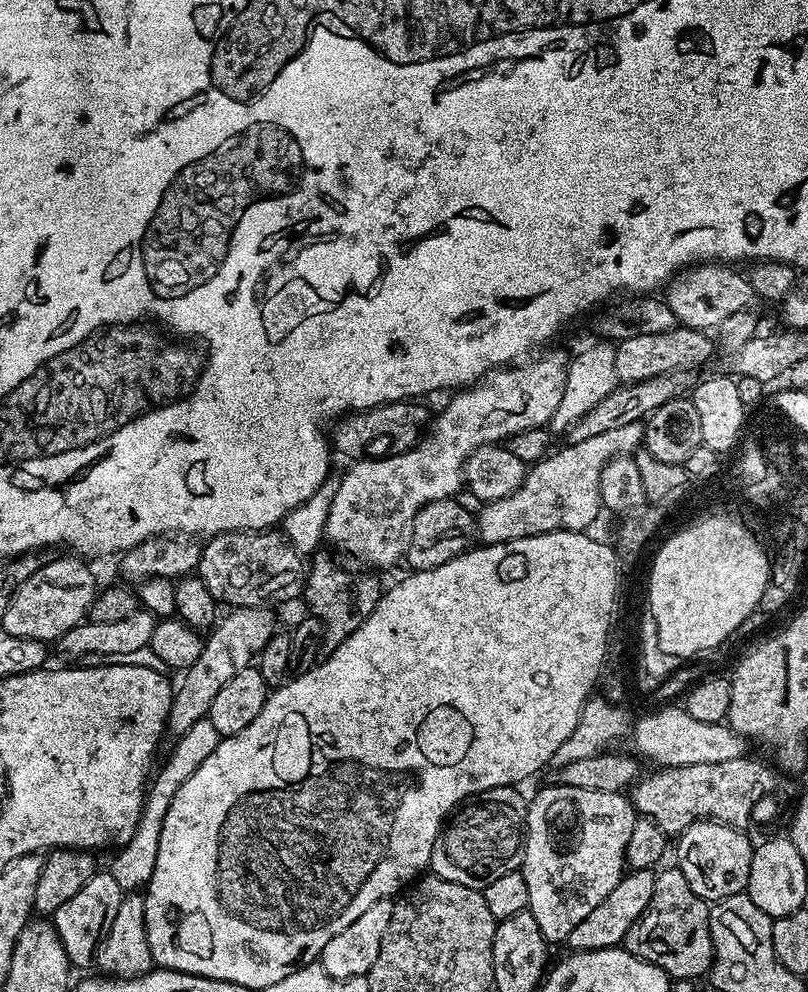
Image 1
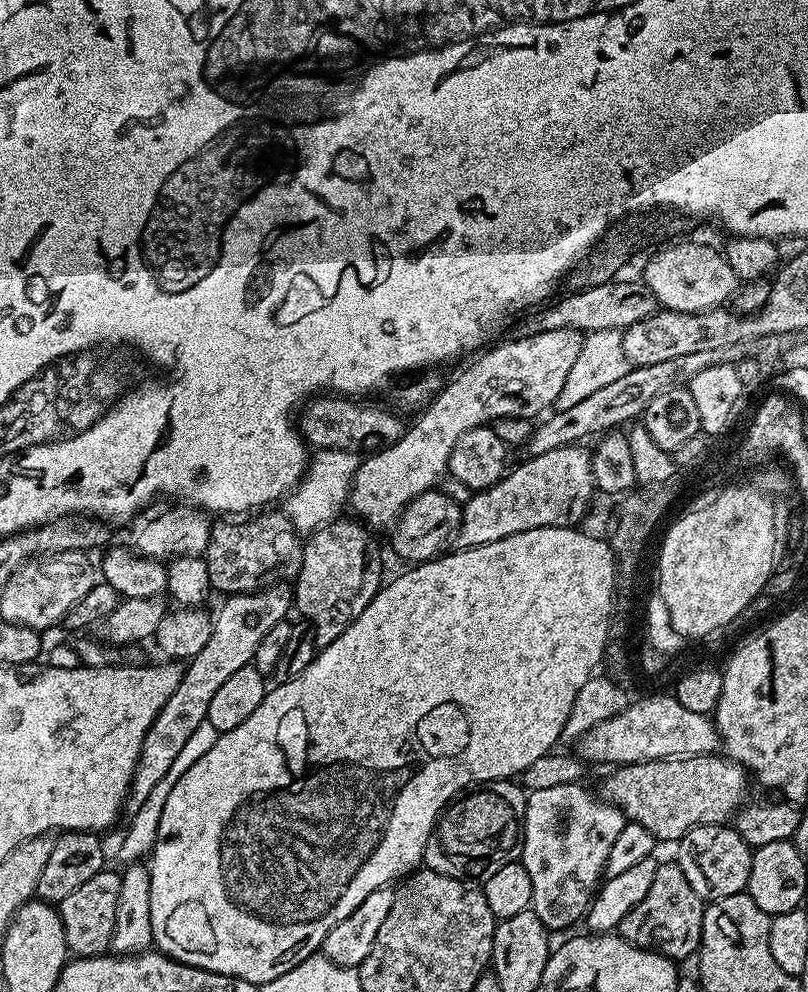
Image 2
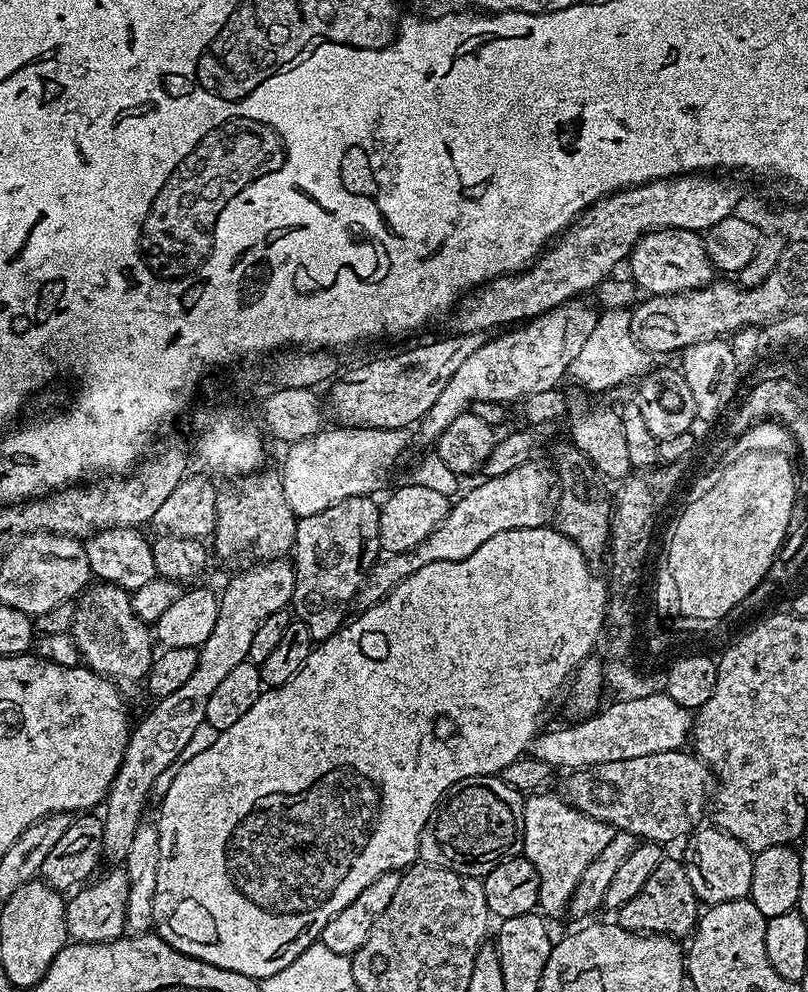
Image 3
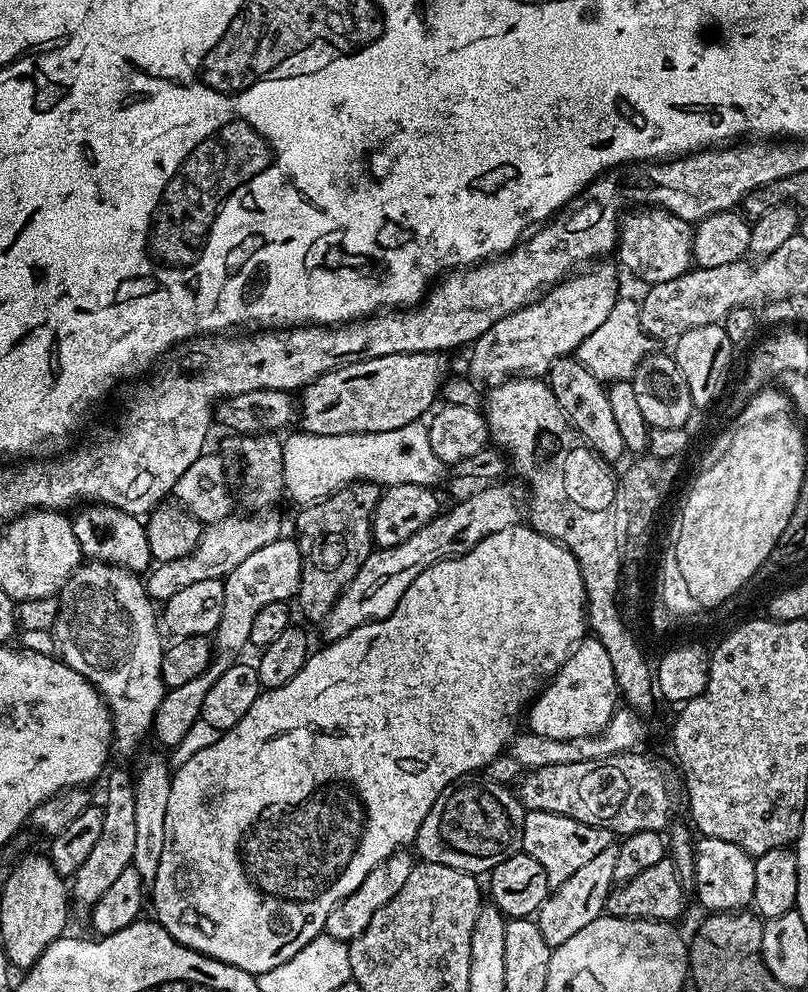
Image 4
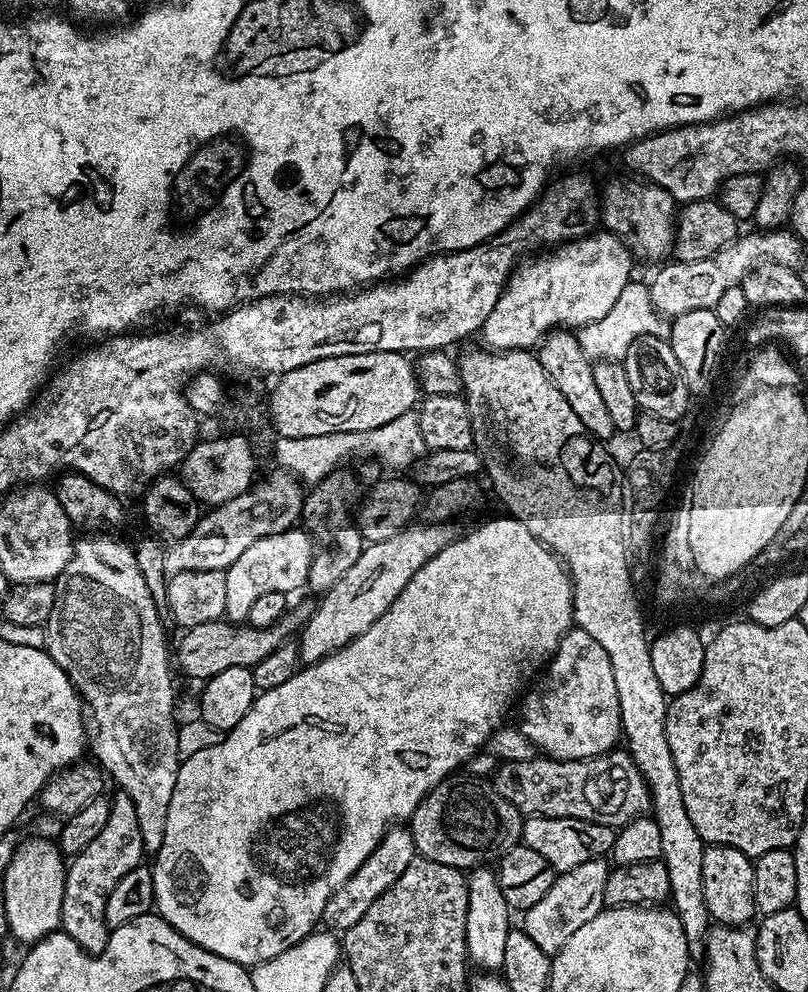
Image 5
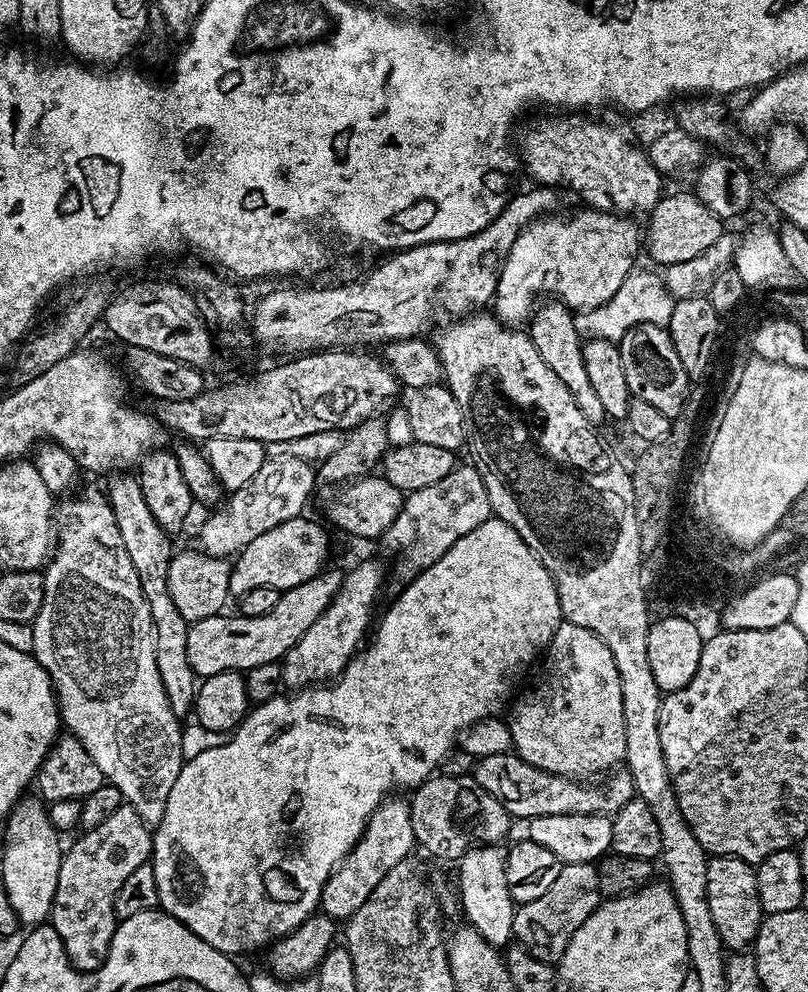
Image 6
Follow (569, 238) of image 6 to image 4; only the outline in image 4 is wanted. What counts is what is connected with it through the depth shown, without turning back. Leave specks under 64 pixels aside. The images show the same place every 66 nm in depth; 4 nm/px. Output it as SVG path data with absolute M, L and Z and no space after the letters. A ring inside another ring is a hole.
M608 262L593 263L584 270L589 272L569 275L514 314L506 314L494 322L494 326L471 345L471 379L491 386L514 376L540 378L550 370L555 360L571 357L582 340L606 322L615 308L617 269L604 263Z

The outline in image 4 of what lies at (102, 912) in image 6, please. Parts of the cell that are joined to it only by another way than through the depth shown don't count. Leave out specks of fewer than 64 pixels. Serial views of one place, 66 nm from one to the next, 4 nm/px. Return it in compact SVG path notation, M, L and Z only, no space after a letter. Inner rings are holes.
M112 772L108 776L108 793L104 796L102 807L102 835L98 842L92 844L89 856L82 866L78 866L76 875L70 880L70 900L80 912L87 913L106 894L106 890L122 874L122 870L130 867L134 858L135 823L134 823L134 783L133 773Z

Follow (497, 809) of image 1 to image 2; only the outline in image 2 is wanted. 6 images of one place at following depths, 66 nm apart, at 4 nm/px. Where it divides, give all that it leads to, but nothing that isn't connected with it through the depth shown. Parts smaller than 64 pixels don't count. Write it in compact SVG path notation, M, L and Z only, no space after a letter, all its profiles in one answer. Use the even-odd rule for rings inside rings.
M511 779L491 781L491 783L453 799L448 807L441 811L436 821L436 829L433 830L432 837L428 839L428 845L424 851L424 864L431 871L455 880L483 882L490 874L498 874L498 870L502 870L502 866L517 863L522 856L525 803L525 789Z

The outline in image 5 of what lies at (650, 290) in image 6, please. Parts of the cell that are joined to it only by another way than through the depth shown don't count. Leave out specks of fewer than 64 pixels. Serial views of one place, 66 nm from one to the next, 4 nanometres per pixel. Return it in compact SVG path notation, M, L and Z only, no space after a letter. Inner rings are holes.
M631 280L623 287L622 294L609 314L599 320L598 323L588 323L586 326L575 331L579 346L583 353L592 361L614 360L622 362L630 346L638 337L654 336L659 340L668 340L671 323L661 317L650 302L647 285L638 280Z

